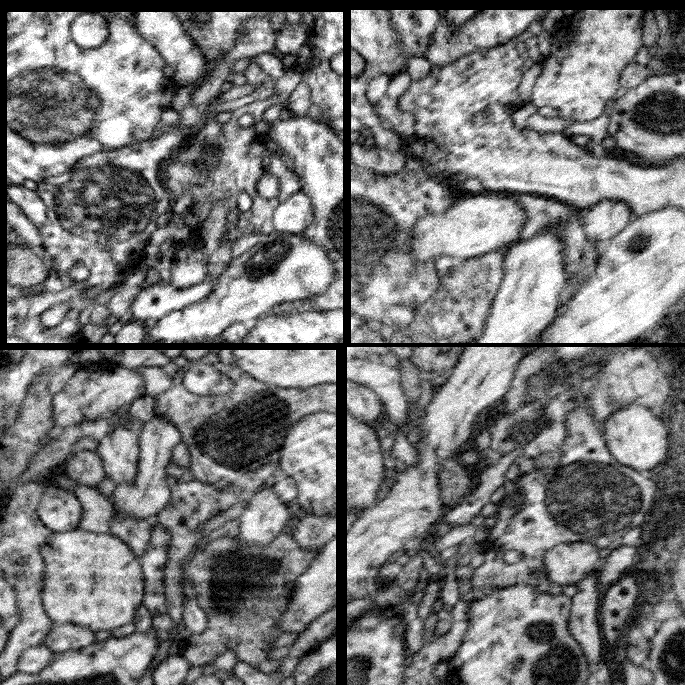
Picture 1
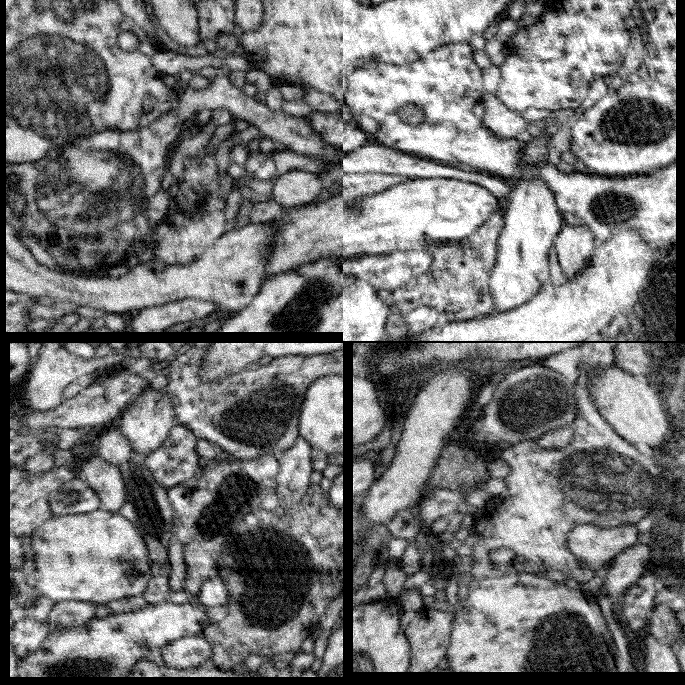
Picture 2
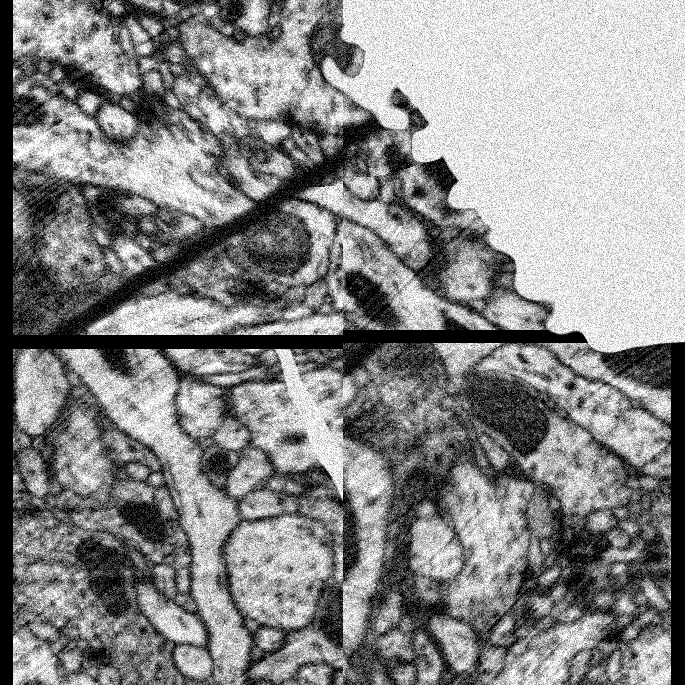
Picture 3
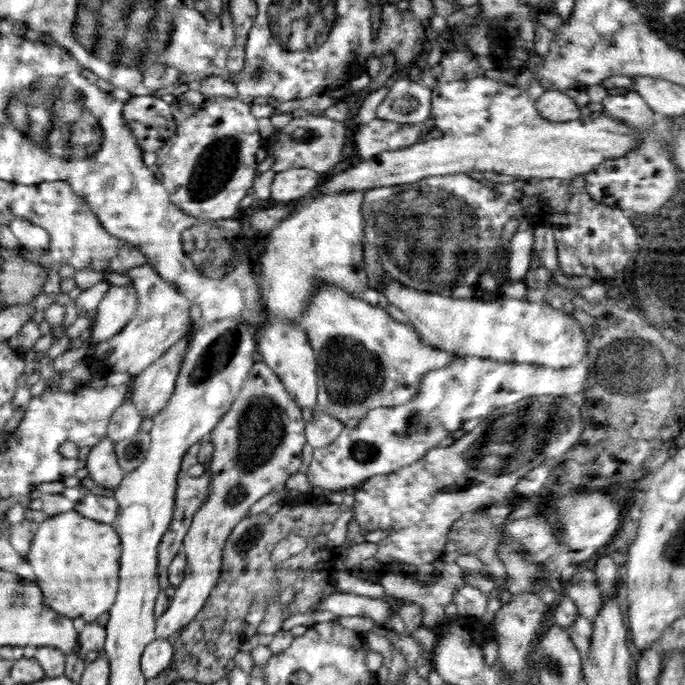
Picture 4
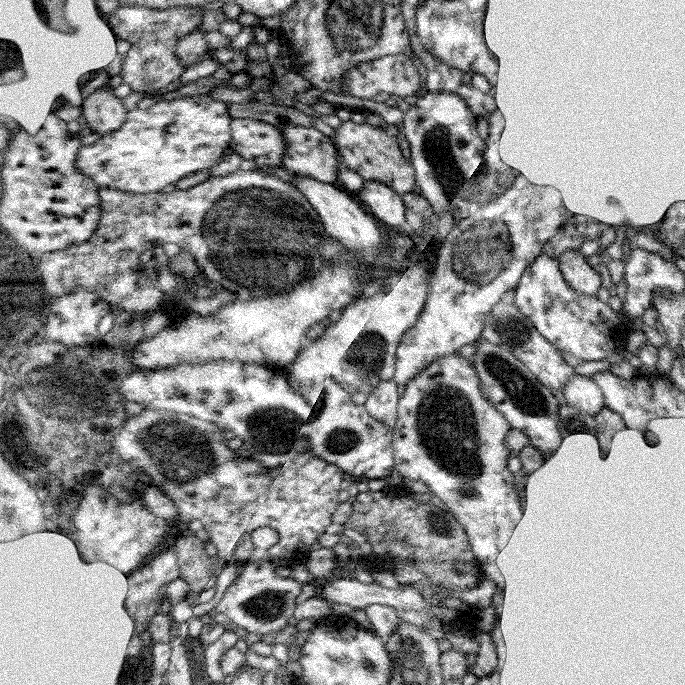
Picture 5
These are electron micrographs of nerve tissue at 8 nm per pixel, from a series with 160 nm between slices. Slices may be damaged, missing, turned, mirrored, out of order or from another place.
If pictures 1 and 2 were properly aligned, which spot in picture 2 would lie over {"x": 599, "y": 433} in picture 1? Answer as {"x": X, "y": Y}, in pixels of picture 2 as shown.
{"x": 610, "y": 420}

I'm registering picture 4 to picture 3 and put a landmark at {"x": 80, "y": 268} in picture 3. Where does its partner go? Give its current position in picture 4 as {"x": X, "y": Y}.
{"x": 584, "y": 245}

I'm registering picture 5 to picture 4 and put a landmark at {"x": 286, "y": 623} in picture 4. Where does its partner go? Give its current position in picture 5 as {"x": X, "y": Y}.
{"x": 385, "y": 612}

